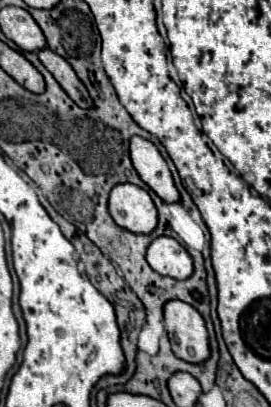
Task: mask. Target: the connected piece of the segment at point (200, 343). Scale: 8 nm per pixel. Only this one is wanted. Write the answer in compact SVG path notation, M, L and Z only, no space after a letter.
M184 301L164 305L164 321L176 357L200 365L210 357L210 339L202 315Z

